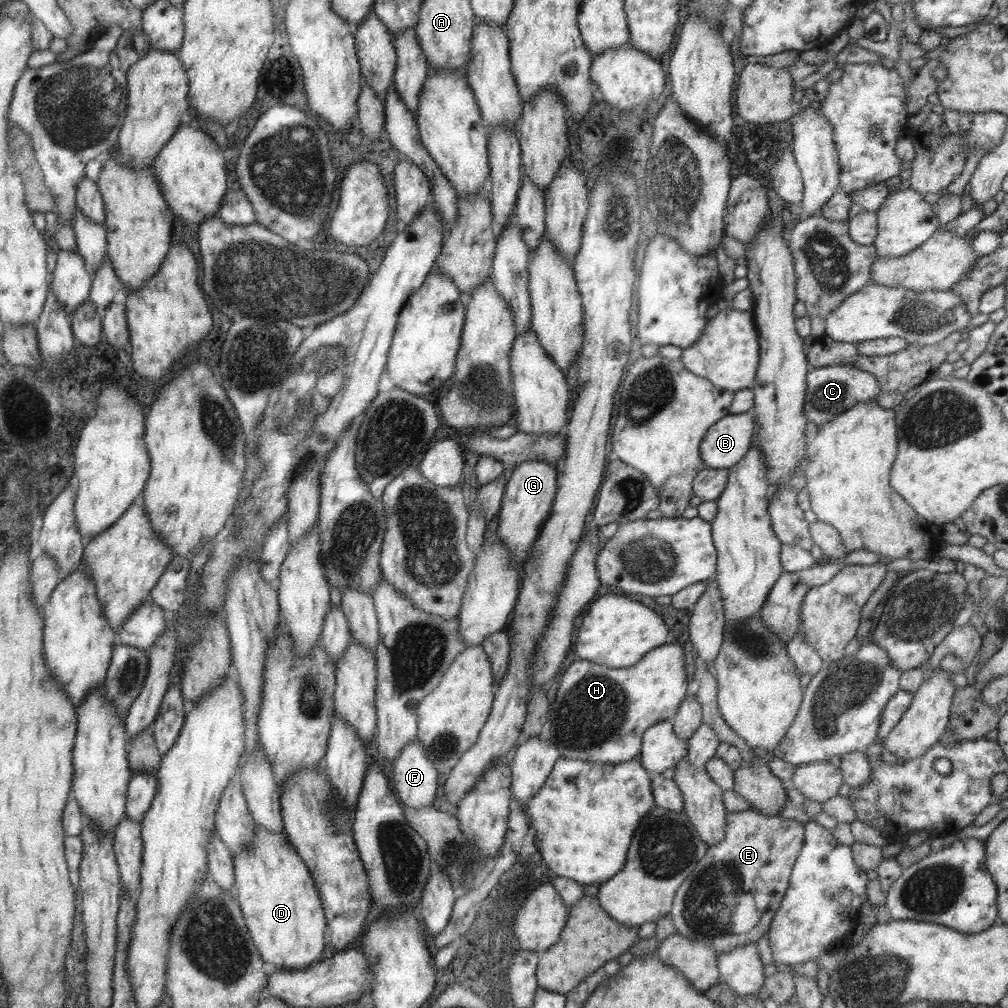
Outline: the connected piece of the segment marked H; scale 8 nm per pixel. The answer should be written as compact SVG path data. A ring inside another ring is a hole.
M676 640L650 650L628 668L608 668L578 659L560 676L558 694L549 707L546 737L564 758L604 764L628 762L640 754L642 733L650 725L672 719L688 685L683 644Z

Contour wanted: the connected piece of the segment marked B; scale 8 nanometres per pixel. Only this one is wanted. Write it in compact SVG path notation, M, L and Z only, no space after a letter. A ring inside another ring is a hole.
M752 411L728 413L705 432L699 446L701 459L707 467L729 469L749 451L756 430L756 418Z

